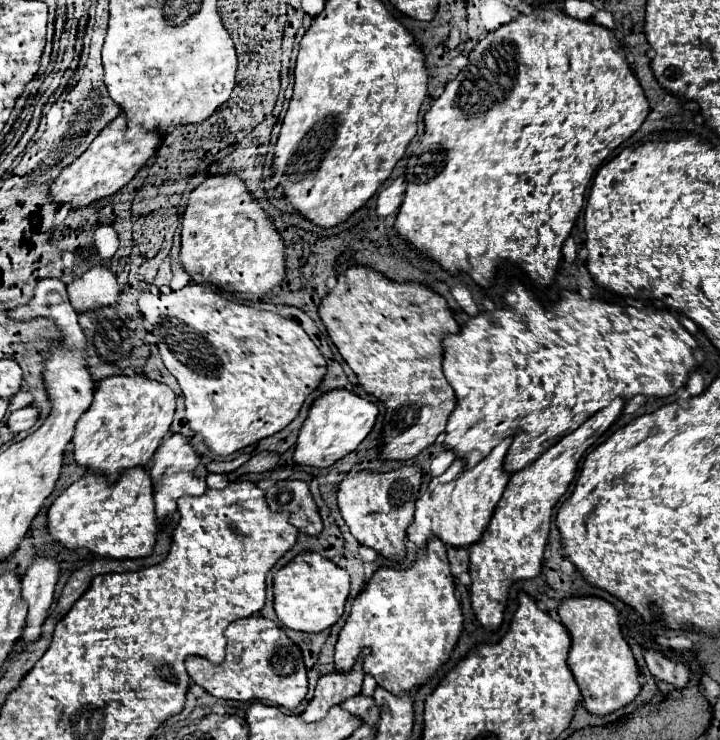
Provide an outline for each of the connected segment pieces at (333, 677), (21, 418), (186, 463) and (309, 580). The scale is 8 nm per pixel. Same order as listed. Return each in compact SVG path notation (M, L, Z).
M358 661L350 673L338 673L332 671L324 677L320 677L314 697L308 703L306 711L302 713L302 721L306 723L314 723L318 719L324 719L328 709L334 705L340 705L342 701L346 701L348 697L354 697L360 693L362 689L362 661Z
M24 407L24 409L18 409L10 415L8 419L8 427L12 433L20 433L20 431L26 431L34 425L34 421L40 417L40 411L36 407Z
M170 433L166 437L166 441L162 443L162 447L158 447L158 451L154 455L154 463L148 469L148 475L150 475L152 487L154 487L154 501L156 501L158 519L164 519L170 513L174 513L176 499L180 499L182 495L202 495L202 491L206 491L208 471L206 471L204 463L200 461L200 457L196 455L194 447L180 433Z
M304 551L274 575L274 609L278 619L294 631L320 633L344 613L350 593L350 575L320 553Z

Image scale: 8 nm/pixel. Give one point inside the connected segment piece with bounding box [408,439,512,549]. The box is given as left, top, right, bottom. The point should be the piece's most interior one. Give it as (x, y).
(457, 506)

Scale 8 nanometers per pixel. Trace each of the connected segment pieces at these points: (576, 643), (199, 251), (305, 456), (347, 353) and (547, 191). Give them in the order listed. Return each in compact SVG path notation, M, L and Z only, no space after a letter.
M570 597L562 601L558 615L570 633L572 643L568 651L568 667L580 687L582 703L588 713L606 717L632 703L640 691L638 665L622 637L614 605L600 597Z
M238 173L208 177L190 193L182 221L180 265L192 281L200 285L216 285L232 293L266 293L284 279L284 243L274 227L274 221L260 209L260 203L250 197Z
M340 389L330 391L314 401L314 405L308 411L308 417L300 429L296 447L294 447L294 461L298 465L310 465L310 467L330 467L348 453L352 453L370 433L374 421L378 415L378 407L352 391Z
M350 267L338 275L336 287L322 299L318 315L330 339L338 347L338 353L356 373L364 391L380 399L386 407L382 449L378 457L392 461L414 459L436 441L436 437L444 431L452 409L456 407L456 395L442 373L442 341L446 335L458 333L460 327L456 325L446 301L432 289L418 283L394 283L368 267Z
M554 5L536 7L530 15L518 15L516 21L502 25L494 33L488 33L476 45L476 49L468 55L468 65L456 75L454 81L450 81L446 85L442 97L436 99L432 103L430 111L424 115L426 129L422 135L422 143L420 143L420 149L416 151L416 155L412 155L408 159L406 175L434 175L434 177L428 177L428 179L416 177L416 179L408 181L394 229L422 257L438 263L450 275L456 275L456 273L470 275L472 281L482 289L490 289L492 281L488 281L488 279L494 279L502 261L510 261L510 263L518 265L536 287L548 287L554 281L562 259L562 245L568 239L568 235L576 223L576 217L584 205L584 193L586 193L592 177L596 175L598 167L606 159L612 157L614 149L620 147L626 139L630 139L640 129L640 125L648 117L648 113L650 113L650 105L644 95L644 89L640 87L636 75L632 73L632 69L624 57L622 45L616 41L612 31L608 31L606 27L596 25L592 21L572 19Z

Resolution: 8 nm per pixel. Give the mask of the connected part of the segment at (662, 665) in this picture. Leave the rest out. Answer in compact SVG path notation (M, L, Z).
M646 651L646 667L648 667L648 671L652 673L654 679L670 683L678 691L676 675L674 675L674 661L664 657L660 651Z

